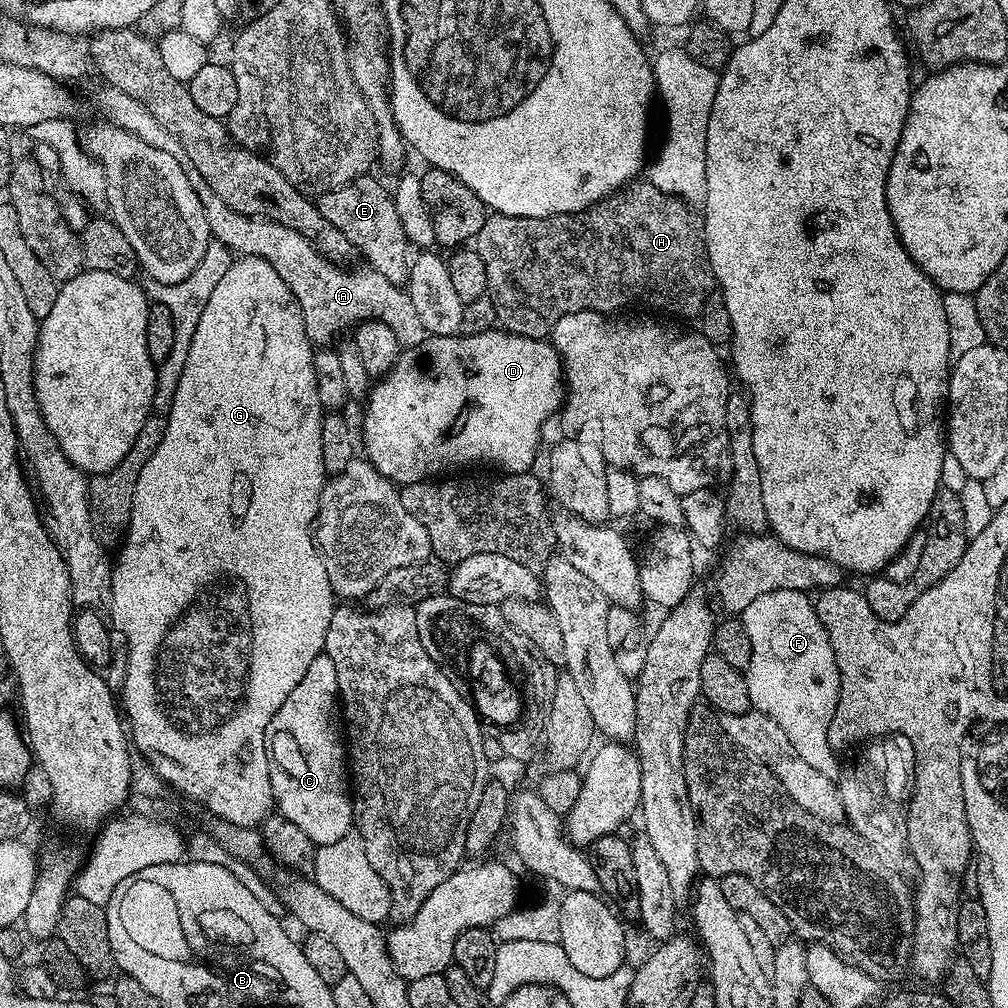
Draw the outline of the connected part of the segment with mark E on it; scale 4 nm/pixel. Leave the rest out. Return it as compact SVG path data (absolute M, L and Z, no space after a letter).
M365 174L359 176L358 179L350 181L346 186L336 188L333 192L322 194L316 201L316 209L322 214L322 218L326 218L338 230L342 230L342 234L346 234L346 238L351 242L353 249L357 253L361 252L365 256L367 267L373 268L378 274L382 274L382 278L390 278L390 282L404 286L407 285L410 267L410 245L406 238L406 230L402 230L402 222L398 218L398 210L392 201L393 193L388 192L376 180L371 180L371 175Z

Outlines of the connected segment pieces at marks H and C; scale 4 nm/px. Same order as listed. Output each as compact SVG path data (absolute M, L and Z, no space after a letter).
M644 178L633 180L619 192L613 192L611 196L604 197L581 212L567 212L561 216L507 216L501 212L489 215L484 221L482 230L478 230L474 247L478 254L482 254L482 263L486 265L486 282L488 283L486 295L494 306L495 323L505 332L513 332L535 340L545 339L551 333L554 322L558 322L558 318L566 318L566 314L578 314L579 312L616 314L619 313L619 308L624 308L627 304L636 304L640 299L644 299L648 304L653 304L656 308L677 312L680 316L695 317L702 310L706 298L713 295L714 292L714 277L706 250L704 222L701 213L689 208L677 196L671 196L658 190L658 186L648 183Z
M321 654L314 658L314 662L310 662L310 670L306 670L306 674L302 674L302 682L298 682L298 686L290 690L286 702L282 702L278 714L274 714L266 730L268 769L275 807L279 815L294 822L294 826L298 826L298 830L302 830L302 834L306 834L306 838L310 838L316 846L338 842L338 838L342 838L354 828L350 764L346 759L346 744L342 739L341 725L338 723L339 695L338 674L334 671L334 662L330 662L328 656Z

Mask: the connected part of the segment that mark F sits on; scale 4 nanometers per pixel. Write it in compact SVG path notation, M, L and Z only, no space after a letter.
M778 590L770 594L762 594L762 598L754 598L750 606L742 614L746 635L750 638L750 662L746 669L750 702L757 712L766 714L778 726L782 726L786 738L794 750L798 750L798 758L803 758L809 766L814 766L818 774L835 777L837 753L833 752L828 741L830 718L836 709L840 693L840 675L834 662L834 650L830 646L830 638L818 622L815 603L805 593L798 590Z

